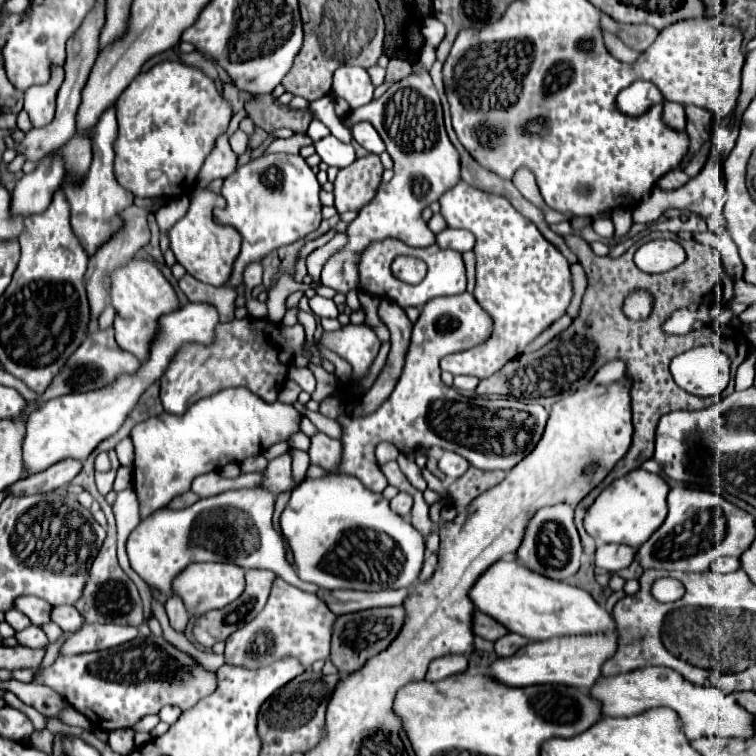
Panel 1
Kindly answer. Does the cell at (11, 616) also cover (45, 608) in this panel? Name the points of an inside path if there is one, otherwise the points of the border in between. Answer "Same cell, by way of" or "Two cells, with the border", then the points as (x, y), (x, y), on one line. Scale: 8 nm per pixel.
Two cells, with the border (15, 608), (18, 611), (21, 611), (24, 615), (27, 615), (27, 618), (30, 619), (32, 625)

